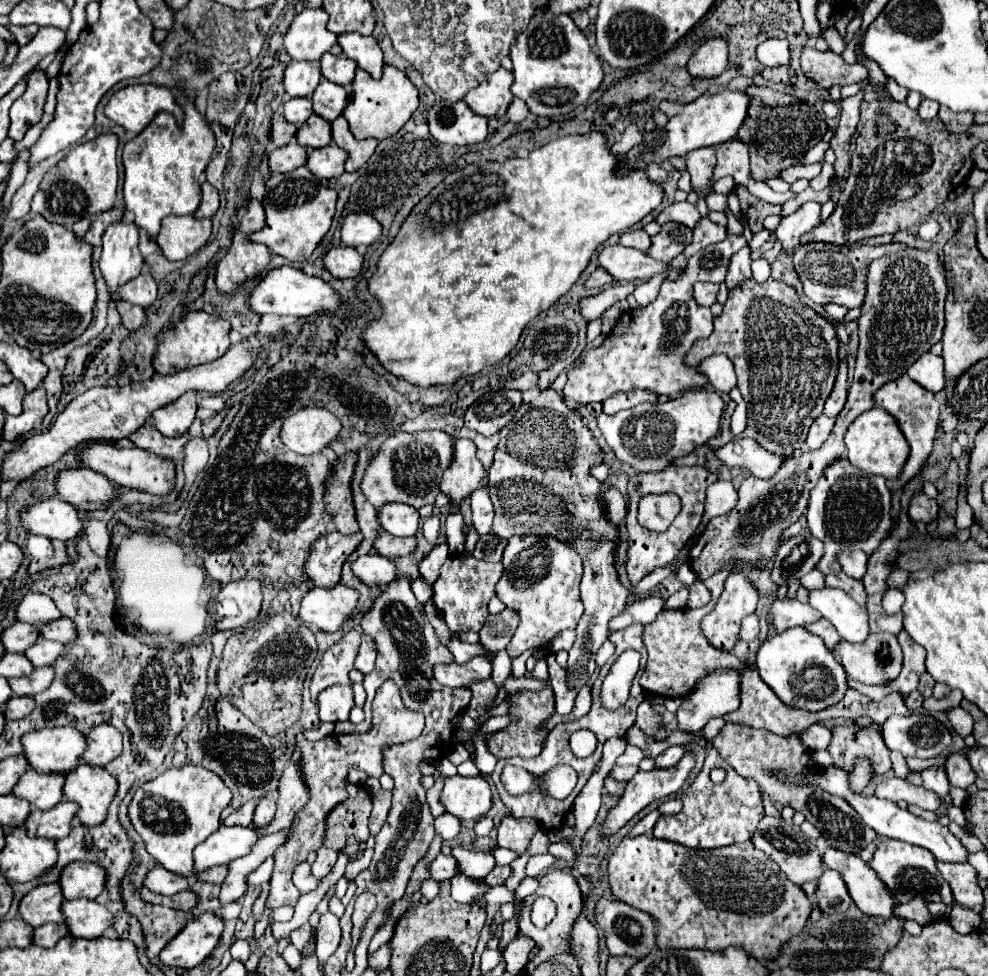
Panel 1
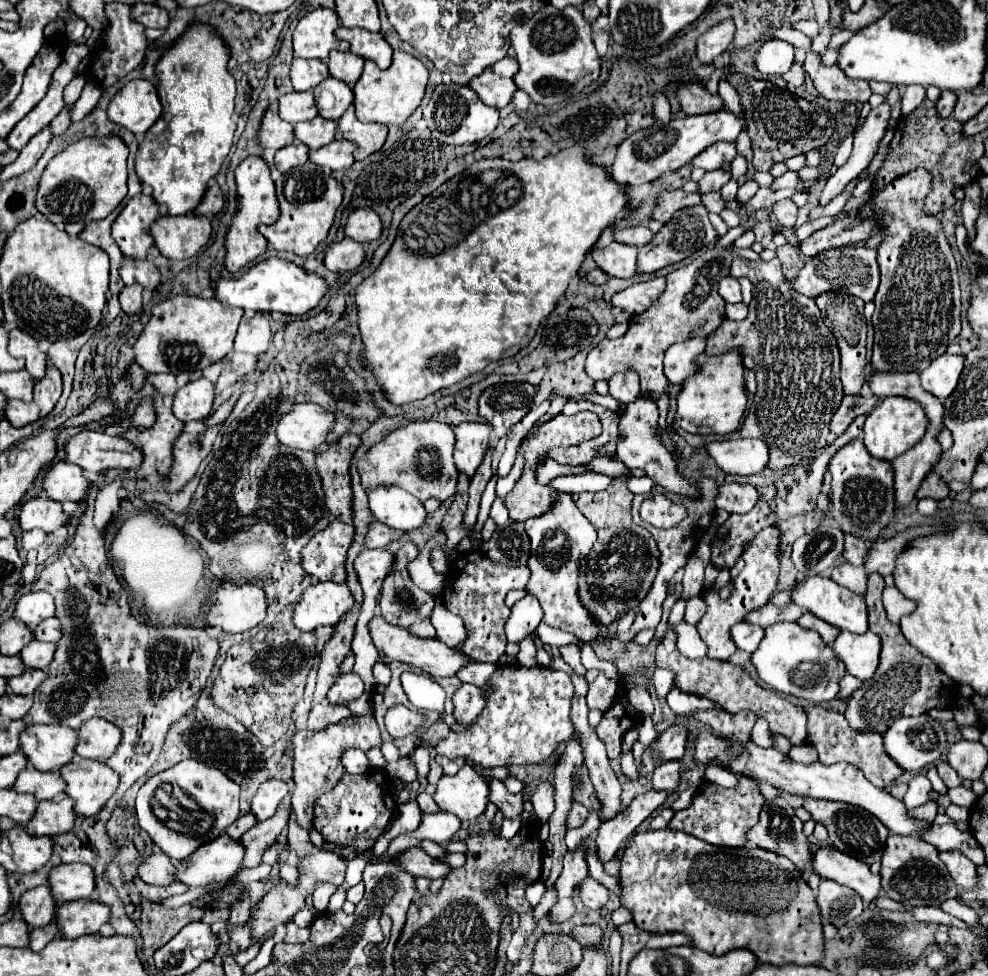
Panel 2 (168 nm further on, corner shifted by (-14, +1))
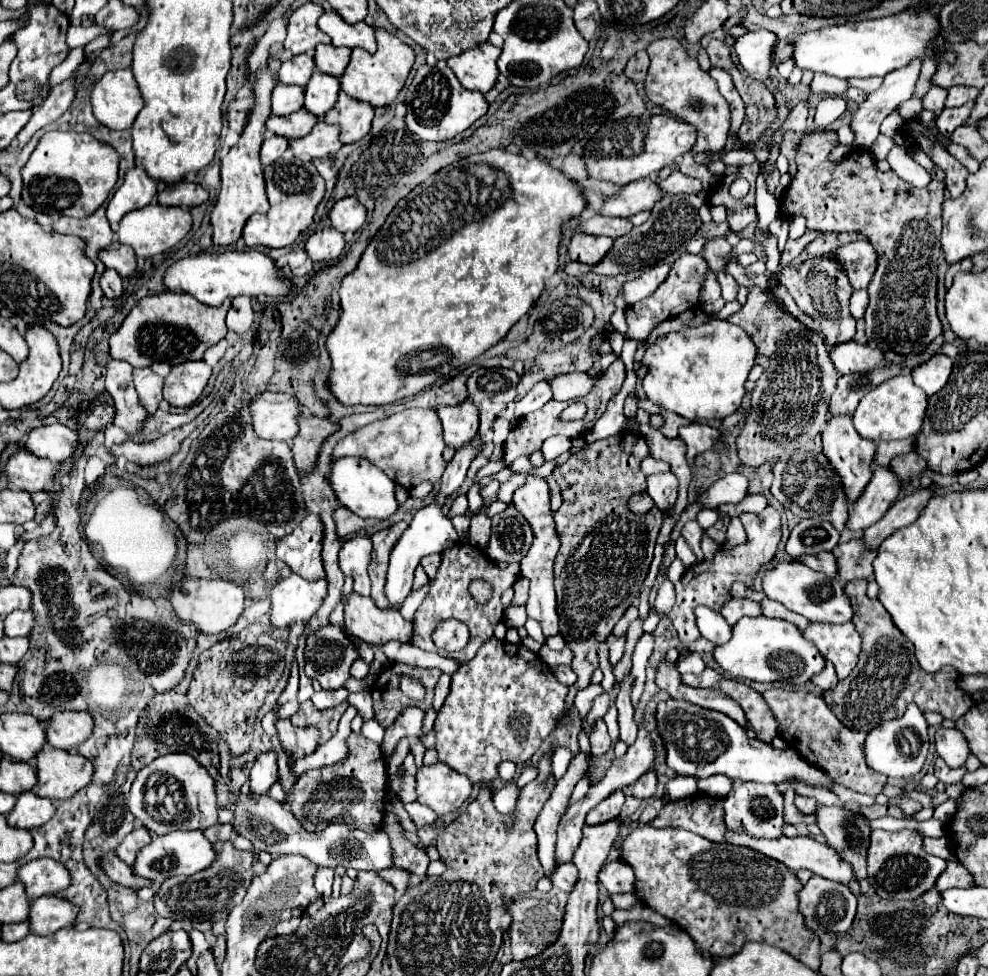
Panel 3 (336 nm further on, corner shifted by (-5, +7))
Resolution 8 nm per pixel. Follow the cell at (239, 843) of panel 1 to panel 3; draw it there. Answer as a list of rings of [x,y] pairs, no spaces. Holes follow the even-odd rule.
[[[173,831],[167,833],[165,837],[153,835],[151,843],[145,845],[141,853],[137,853],[137,861],[131,867],[133,873],[137,873],[137,877],[149,879],[153,881],[153,885],[157,885],[173,875],[193,875],[197,871],[203,871],[213,863],[213,859],[215,859],[213,845],[205,839],[203,831]]]

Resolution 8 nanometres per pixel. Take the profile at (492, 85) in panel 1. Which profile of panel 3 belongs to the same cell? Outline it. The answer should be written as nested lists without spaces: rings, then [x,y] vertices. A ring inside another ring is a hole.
[[[487,41],[485,45],[467,49],[459,57],[449,57],[447,65],[453,69],[455,77],[461,81],[465,89],[487,93],[489,89],[493,89],[499,75],[495,65],[499,55],[501,49]]]

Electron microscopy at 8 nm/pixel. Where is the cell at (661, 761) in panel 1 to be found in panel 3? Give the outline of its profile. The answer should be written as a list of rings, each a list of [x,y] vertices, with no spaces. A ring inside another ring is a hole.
[[[653,771],[645,773],[645,777],[637,779],[633,783],[633,797],[637,799],[651,799],[655,795],[655,785],[657,785],[657,777]]]

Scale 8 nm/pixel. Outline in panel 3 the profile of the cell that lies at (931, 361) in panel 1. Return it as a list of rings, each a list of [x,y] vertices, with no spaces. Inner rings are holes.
[[[939,353],[931,361],[919,365],[917,369],[913,369],[913,381],[927,395],[933,395],[933,393],[937,393],[939,389],[945,387],[945,381],[949,379],[951,369],[953,369],[953,359]]]

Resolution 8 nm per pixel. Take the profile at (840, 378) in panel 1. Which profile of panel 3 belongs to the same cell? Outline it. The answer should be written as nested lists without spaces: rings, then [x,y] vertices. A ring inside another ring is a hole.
[[[833,255],[809,257],[795,267],[777,269],[777,273],[779,273],[779,281],[789,289],[797,305],[801,305],[799,309],[809,311],[807,315],[821,325],[821,331],[825,333],[825,341],[829,347],[853,339],[855,319],[849,313],[849,297],[853,293],[853,287],[845,277],[845,269],[841,269],[841,263]]]

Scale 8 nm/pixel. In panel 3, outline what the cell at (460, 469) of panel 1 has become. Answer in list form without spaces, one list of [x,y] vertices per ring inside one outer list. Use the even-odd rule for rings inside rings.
[[[469,399],[457,405],[441,405],[437,407],[437,415],[443,425],[445,443],[453,449],[469,443],[479,431],[479,413]]]

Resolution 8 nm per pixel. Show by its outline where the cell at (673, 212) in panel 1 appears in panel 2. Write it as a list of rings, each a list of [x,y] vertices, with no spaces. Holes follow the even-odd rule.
[[[662,191],[658,207],[652,213],[652,219],[660,221],[660,223],[668,223],[670,217],[674,215],[674,211],[678,211],[682,207],[694,207],[694,205],[702,205],[700,195],[696,195],[696,193],[688,195],[684,191]]]

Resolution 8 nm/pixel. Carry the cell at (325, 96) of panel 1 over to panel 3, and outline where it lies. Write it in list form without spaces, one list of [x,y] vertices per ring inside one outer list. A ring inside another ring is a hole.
[[[315,71],[305,87],[305,109],[315,117],[323,117],[337,101],[339,79],[321,71]]]

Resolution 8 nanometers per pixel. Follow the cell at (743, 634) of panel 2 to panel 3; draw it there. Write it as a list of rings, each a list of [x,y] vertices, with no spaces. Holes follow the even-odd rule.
[[[697,605],[697,609],[693,609],[695,613],[695,621],[697,621],[697,629],[701,633],[703,639],[721,645],[725,641],[729,641],[731,637],[731,627],[727,625],[727,621],[721,617],[721,613],[705,607],[705,605]]]

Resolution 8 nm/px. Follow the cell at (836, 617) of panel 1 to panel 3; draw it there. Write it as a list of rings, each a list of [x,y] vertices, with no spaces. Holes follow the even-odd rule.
[[[781,561],[781,563],[775,563],[771,569],[765,569],[763,593],[767,595],[767,599],[783,603],[789,611],[795,611],[809,621],[845,623],[845,621],[851,621],[853,617],[849,597],[843,593],[843,583],[835,577],[831,579],[831,577],[825,577],[823,573],[813,571],[799,561]]]

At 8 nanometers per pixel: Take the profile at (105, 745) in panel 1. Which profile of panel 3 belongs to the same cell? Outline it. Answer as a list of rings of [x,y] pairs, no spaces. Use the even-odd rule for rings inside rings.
[[[61,711],[49,719],[45,735],[51,747],[73,751],[79,743],[83,743],[91,735],[91,729],[93,719],[89,713]]]

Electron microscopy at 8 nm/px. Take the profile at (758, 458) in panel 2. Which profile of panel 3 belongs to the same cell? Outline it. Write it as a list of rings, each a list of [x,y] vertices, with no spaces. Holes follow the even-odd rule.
[[[691,423],[691,425],[679,427],[679,439],[685,441],[687,445],[687,463],[691,467],[699,453],[711,449],[719,441],[719,431],[709,425]]]

